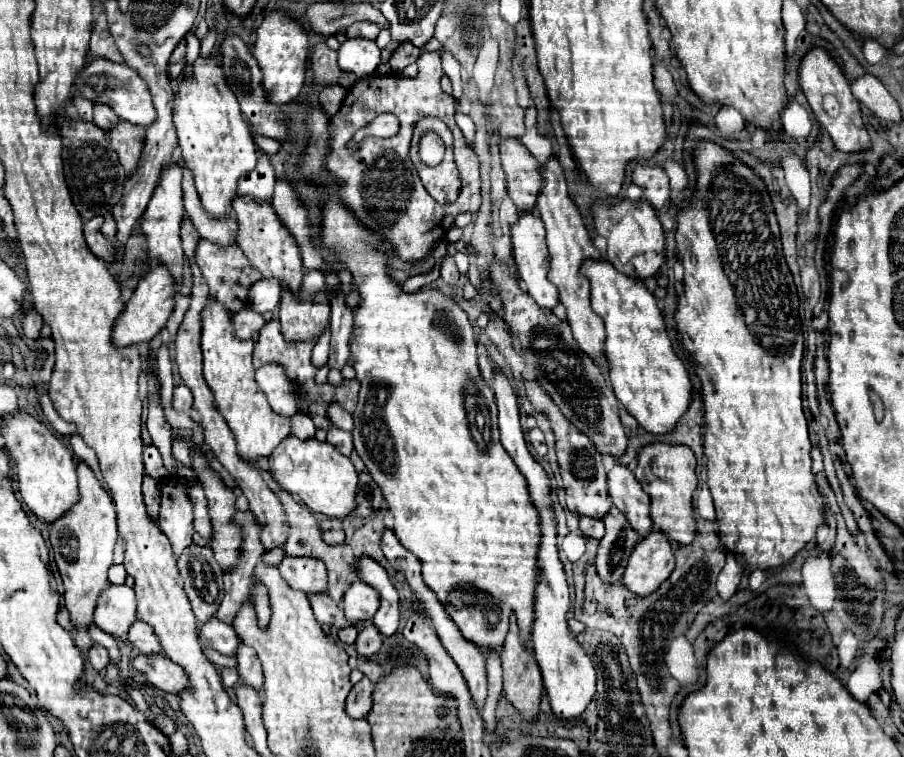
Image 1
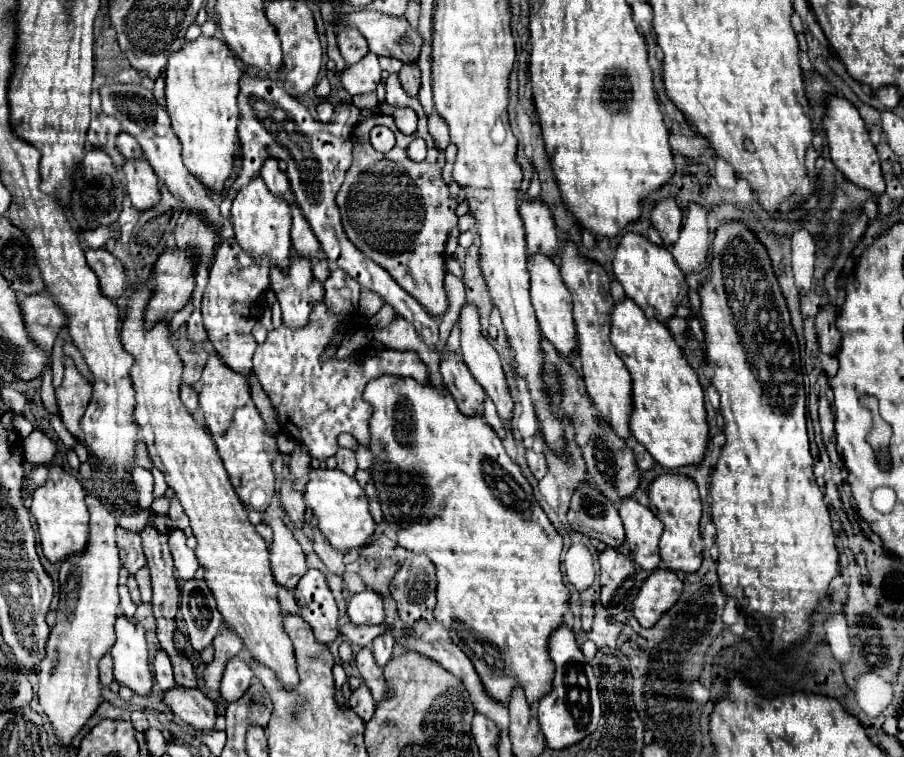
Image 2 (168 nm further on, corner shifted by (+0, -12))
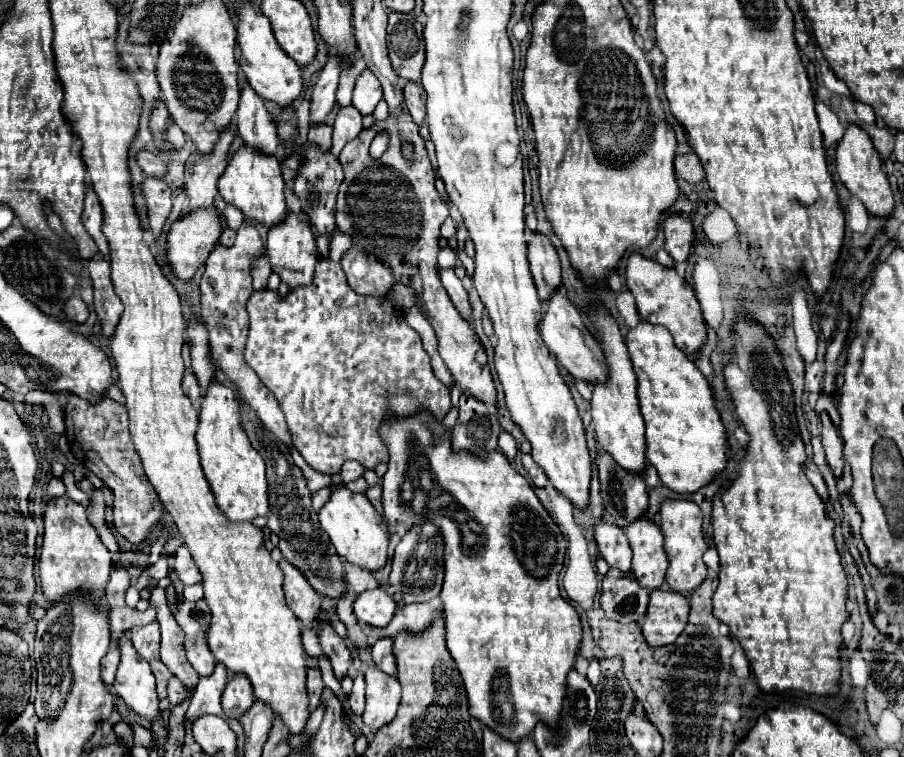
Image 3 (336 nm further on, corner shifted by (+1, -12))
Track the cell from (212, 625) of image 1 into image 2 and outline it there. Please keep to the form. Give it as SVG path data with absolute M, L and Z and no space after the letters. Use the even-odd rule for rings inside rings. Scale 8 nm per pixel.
M231 658L225 668L225 676L221 680L221 698L227 704L237 702L253 684L253 680L255 680L255 674L249 668L249 664L241 662L239 658Z

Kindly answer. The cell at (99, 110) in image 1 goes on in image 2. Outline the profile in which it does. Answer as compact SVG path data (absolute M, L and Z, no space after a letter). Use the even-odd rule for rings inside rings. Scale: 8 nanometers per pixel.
M119 134L117 136L117 146L119 146L119 150L121 150L121 154L125 158L145 158L143 150L139 148L139 144L127 134Z

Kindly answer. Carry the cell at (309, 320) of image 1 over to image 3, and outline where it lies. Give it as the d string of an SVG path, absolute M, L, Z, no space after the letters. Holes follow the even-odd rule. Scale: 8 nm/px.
M290 212L282 224L270 228L266 234L266 254L272 264L272 272L278 274L282 284L286 284L290 290L300 288L304 284L312 284L318 254L316 254L316 240L312 236L312 228L306 216Z

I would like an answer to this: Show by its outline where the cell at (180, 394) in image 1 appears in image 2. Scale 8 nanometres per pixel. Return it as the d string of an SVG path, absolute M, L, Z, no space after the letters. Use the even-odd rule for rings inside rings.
M189 384L181 386L181 400L183 400L183 404L187 406L189 412L195 412L197 406L199 406L197 404L197 390L193 386L189 386Z

